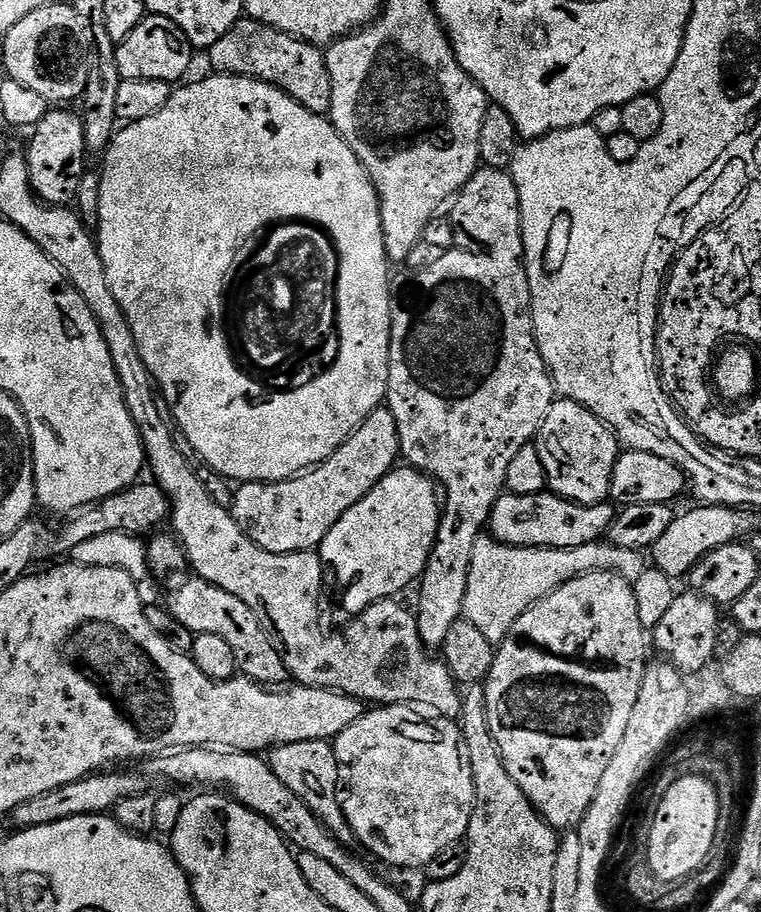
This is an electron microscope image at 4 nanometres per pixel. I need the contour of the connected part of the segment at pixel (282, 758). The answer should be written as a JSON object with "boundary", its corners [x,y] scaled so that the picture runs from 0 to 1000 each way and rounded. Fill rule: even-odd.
{"boundary":[[[384,809],[380,816],[367,816],[364,815],[356,821],[356,823],[359,822],[357,826],[351,826],[350,832],[352,839],[360,844],[360,849],[365,849],[365,853],[371,853],[371,862],[386,866],[386,871],[392,871],[392,875],[397,875],[397,879],[402,879],[402,884],[407,884],[410,891],[436,911],[438,917],[448,925],[461,927],[465,921],[463,907],[457,904],[452,890],[447,887],[445,876],[440,872],[436,874],[426,865],[439,860],[439,852],[444,846],[440,819],[430,810]]]}

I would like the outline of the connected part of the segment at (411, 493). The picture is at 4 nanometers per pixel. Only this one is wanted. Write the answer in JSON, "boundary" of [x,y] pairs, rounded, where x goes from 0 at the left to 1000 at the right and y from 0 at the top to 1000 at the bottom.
{"boundary":[[[544,511],[530,512],[507,518],[488,538],[452,561],[418,600],[418,607],[427,620],[436,618],[447,627],[465,629],[465,636],[449,654],[449,667],[457,675],[472,675],[486,663],[502,657],[522,655],[523,649],[539,644],[545,637],[548,639],[561,626],[578,580],[581,550],[574,532],[565,522]]]}

